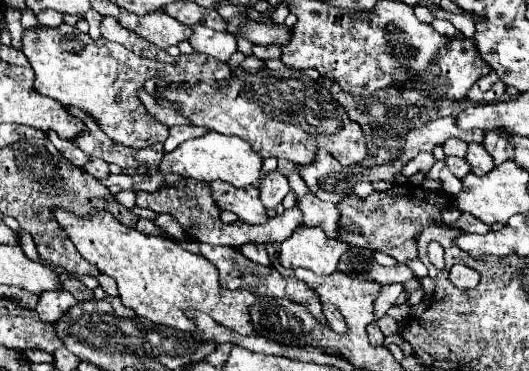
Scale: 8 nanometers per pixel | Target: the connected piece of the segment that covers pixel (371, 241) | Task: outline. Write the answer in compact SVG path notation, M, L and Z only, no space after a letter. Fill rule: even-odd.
M395 185L389 191L373 191L365 199L347 197L339 203L341 209L341 231L339 239L353 247L367 247L371 251L381 251L395 257L399 263L417 259L417 235L431 225L443 221L441 213L453 207L453 197L443 191L427 191L417 185Z

